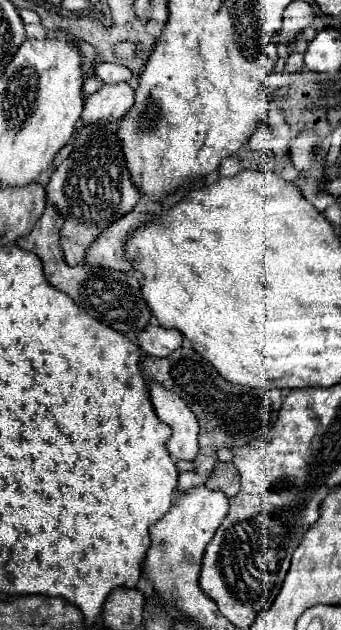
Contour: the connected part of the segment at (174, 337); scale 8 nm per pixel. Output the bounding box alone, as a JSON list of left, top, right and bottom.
[138,326,182,356]

